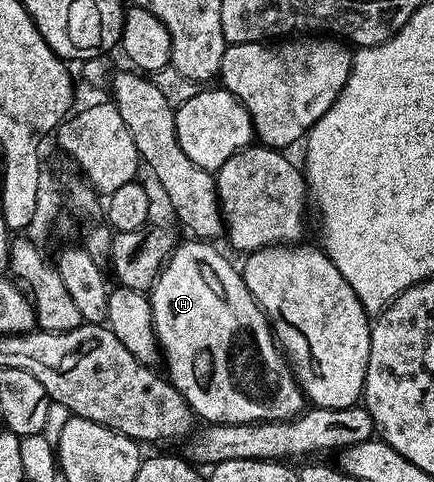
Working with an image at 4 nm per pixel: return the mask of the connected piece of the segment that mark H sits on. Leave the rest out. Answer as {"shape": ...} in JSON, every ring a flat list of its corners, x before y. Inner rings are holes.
{"shape":[[189,238,189,241,178,243,173,250,173,255,169,257,165,268,157,276,151,291,148,293,149,308,153,312,153,328,157,331,157,342,160,355,163,357,163,364,169,367,167,371,168,379,183,394,183,398,189,403,193,410,194,417,210,424,242,424,243,422,263,422,264,420,289,420,297,416,306,407,307,401,304,392,297,379,293,376,293,370,289,366,288,359,281,351,277,337,273,334,273,328,269,324,269,319,265,317,264,310,255,302,253,295,247,290,243,282,238,265,232,264,223,253,217,249,218,245,213,242,206,242,200,238]]}

